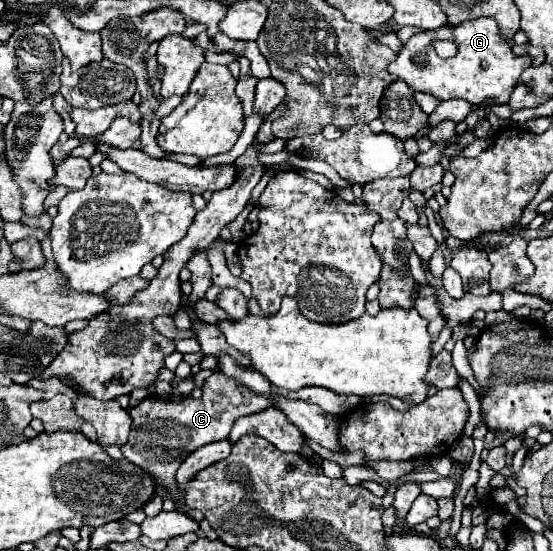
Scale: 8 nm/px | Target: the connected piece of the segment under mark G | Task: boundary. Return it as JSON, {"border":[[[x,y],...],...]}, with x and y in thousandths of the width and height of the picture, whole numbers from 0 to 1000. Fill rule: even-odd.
{"border":[[[854,34],[835,45],[803,45],[792,56],[767,56],[741,67],[723,89],[716,111],[705,114],[702,129],[734,147],[745,165],[781,169],[799,183],[835,176],[857,191],[872,191],[882,180],[908,191],[919,187],[922,169],[951,122],[958,122],[958,103],[937,103],[926,96],[922,78],[904,64],[893,34]],[[788,71],[821,74],[828,85],[825,100],[814,107],[796,107],[781,85]]]}

